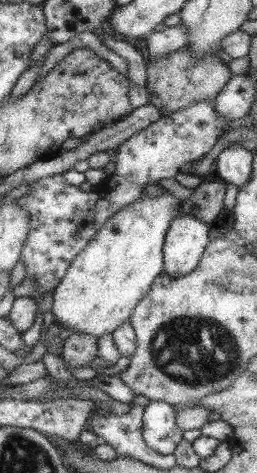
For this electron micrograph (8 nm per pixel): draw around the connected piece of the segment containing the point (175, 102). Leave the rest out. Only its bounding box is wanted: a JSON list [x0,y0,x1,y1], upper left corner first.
[147,47,235,117]

